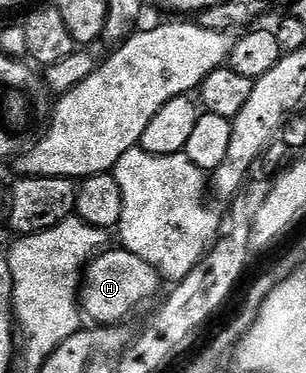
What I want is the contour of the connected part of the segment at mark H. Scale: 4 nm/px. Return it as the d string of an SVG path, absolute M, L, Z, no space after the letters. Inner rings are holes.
M121 248L103 249L87 264L80 283L80 305L85 317L102 328L122 322L141 302L146 302L158 290L160 275L152 264L140 260L132 252Z

